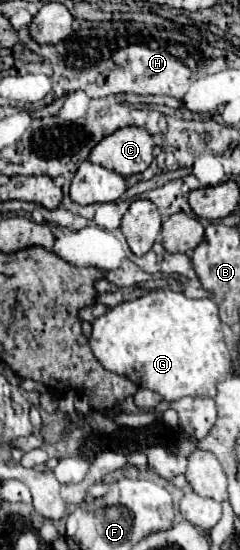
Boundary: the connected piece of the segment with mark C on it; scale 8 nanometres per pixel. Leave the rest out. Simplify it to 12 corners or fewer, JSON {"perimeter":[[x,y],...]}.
{"perimeter":[[145,128],[101,140],[89,160],[127,178],[155,160]]}

